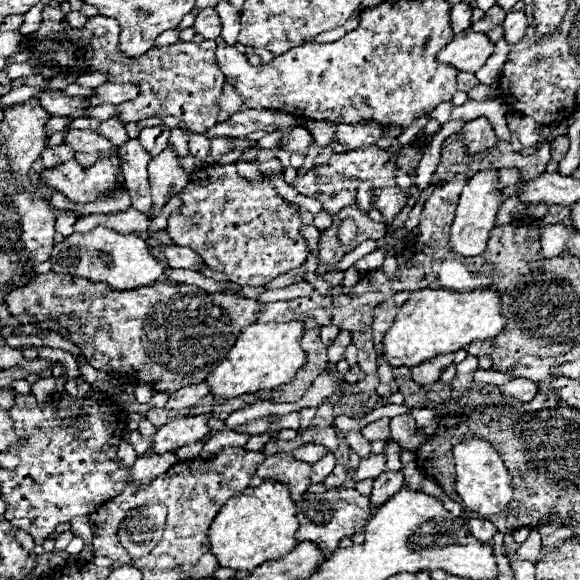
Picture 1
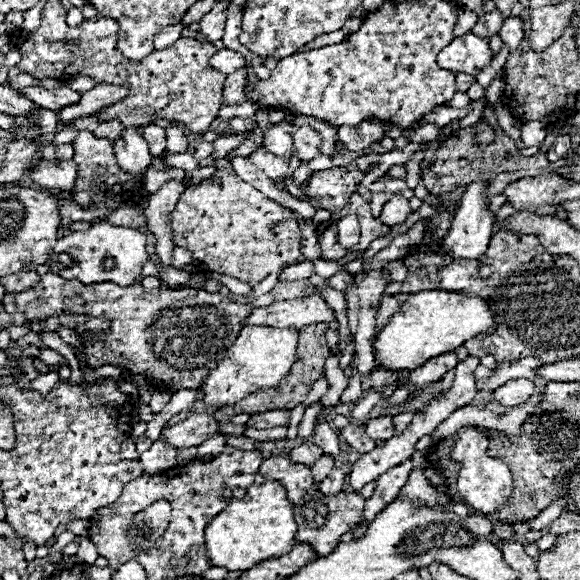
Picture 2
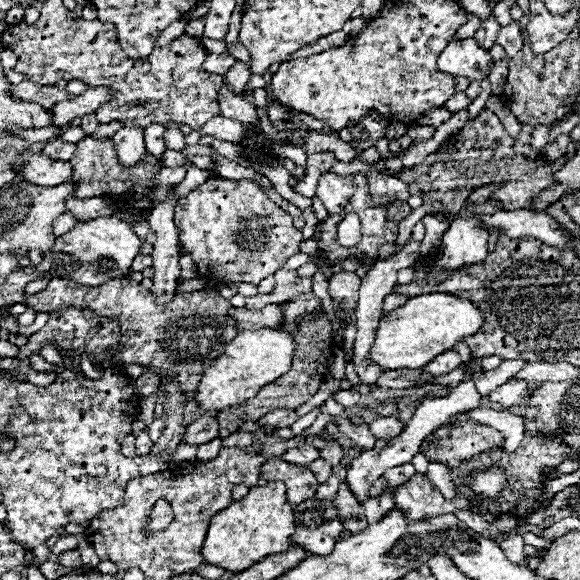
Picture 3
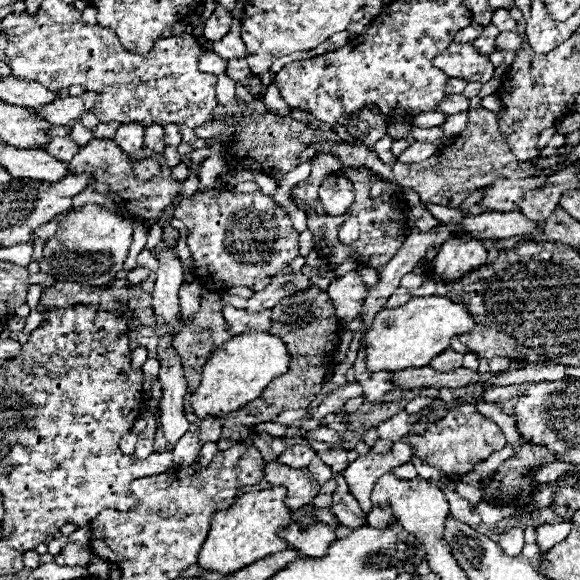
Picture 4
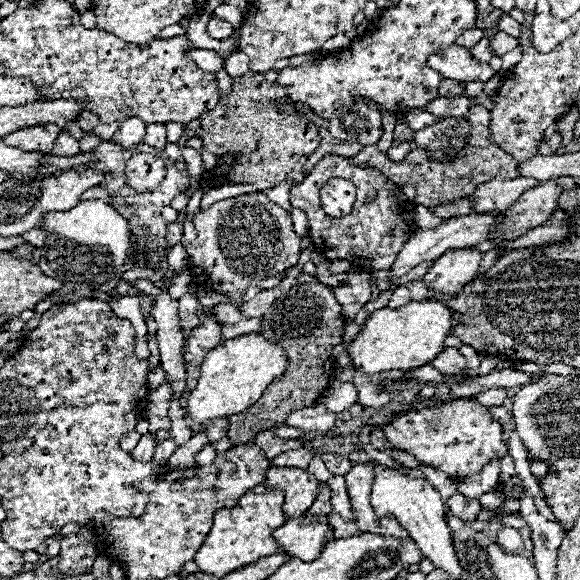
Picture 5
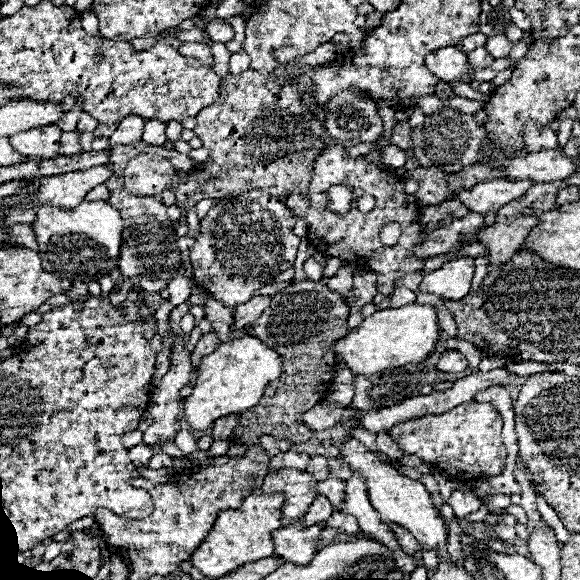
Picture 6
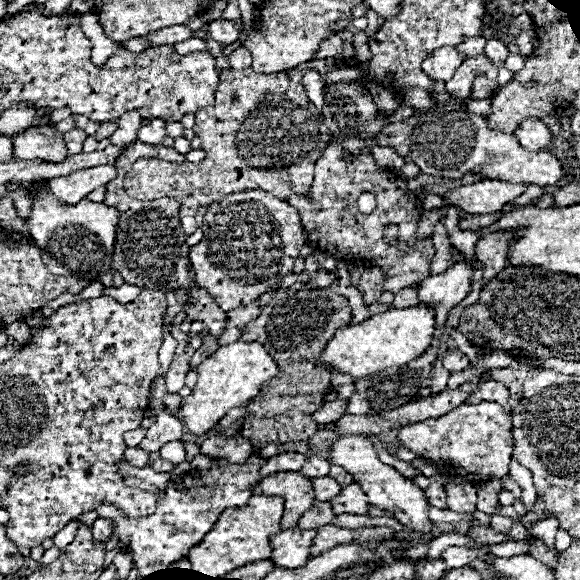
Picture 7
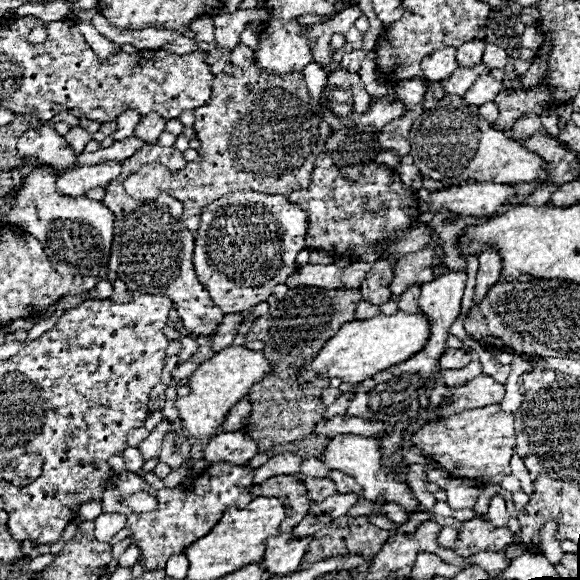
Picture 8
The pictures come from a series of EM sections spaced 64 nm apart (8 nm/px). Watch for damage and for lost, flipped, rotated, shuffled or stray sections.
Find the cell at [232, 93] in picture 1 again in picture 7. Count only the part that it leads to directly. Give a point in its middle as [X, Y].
[241, 59]

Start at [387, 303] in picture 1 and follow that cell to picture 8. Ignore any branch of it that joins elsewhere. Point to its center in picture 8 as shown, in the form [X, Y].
[409, 301]

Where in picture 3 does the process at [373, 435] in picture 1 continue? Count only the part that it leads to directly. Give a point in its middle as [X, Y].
[386, 428]

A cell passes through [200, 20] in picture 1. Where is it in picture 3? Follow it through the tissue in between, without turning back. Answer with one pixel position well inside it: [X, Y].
[218, 21]

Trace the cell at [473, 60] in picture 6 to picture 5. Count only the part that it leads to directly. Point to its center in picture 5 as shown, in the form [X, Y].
[482, 53]

